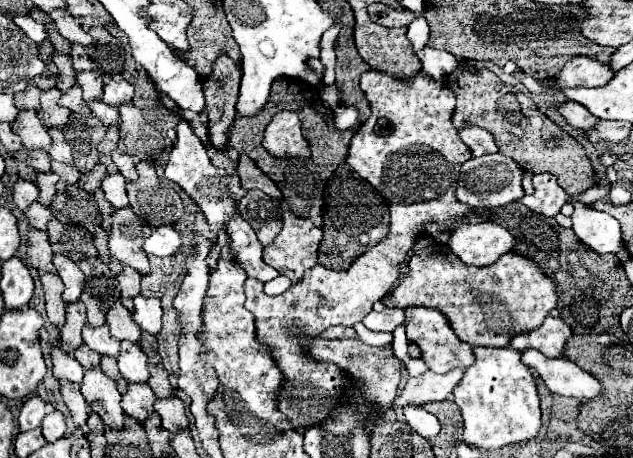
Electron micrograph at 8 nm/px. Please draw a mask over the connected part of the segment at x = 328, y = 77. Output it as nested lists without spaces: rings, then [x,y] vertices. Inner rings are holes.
[[[332,26],[328,32],[324,32],[322,36],[322,52],[320,52],[320,60],[324,64],[324,84],[326,86],[332,86],[335,83],[335,66],[336,66],[336,54],[334,50],[334,42],[336,42],[336,36],[340,32],[340,26]]]

